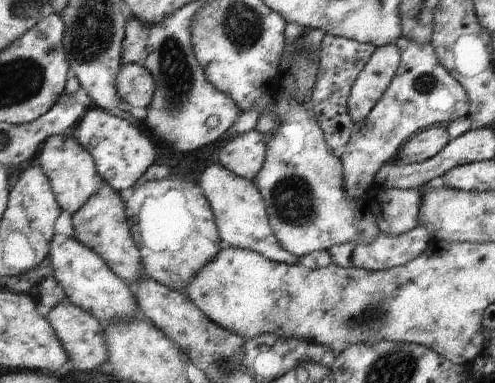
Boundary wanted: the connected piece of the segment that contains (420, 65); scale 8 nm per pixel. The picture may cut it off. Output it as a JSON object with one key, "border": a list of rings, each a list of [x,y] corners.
{"border":[[[409,41],[408,46],[402,50],[401,61],[392,78],[390,86],[382,94],[382,98],[374,105],[370,114],[360,122],[353,123],[350,140],[338,154],[344,168],[344,188],[346,196],[359,198],[366,190],[374,185],[374,174],[386,164],[390,158],[396,158],[398,150],[413,135],[434,124],[454,122],[458,118],[466,117],[469,113],[469,100],[464,87],[440,64],[434,47],[429,42],[424,44]]]}

